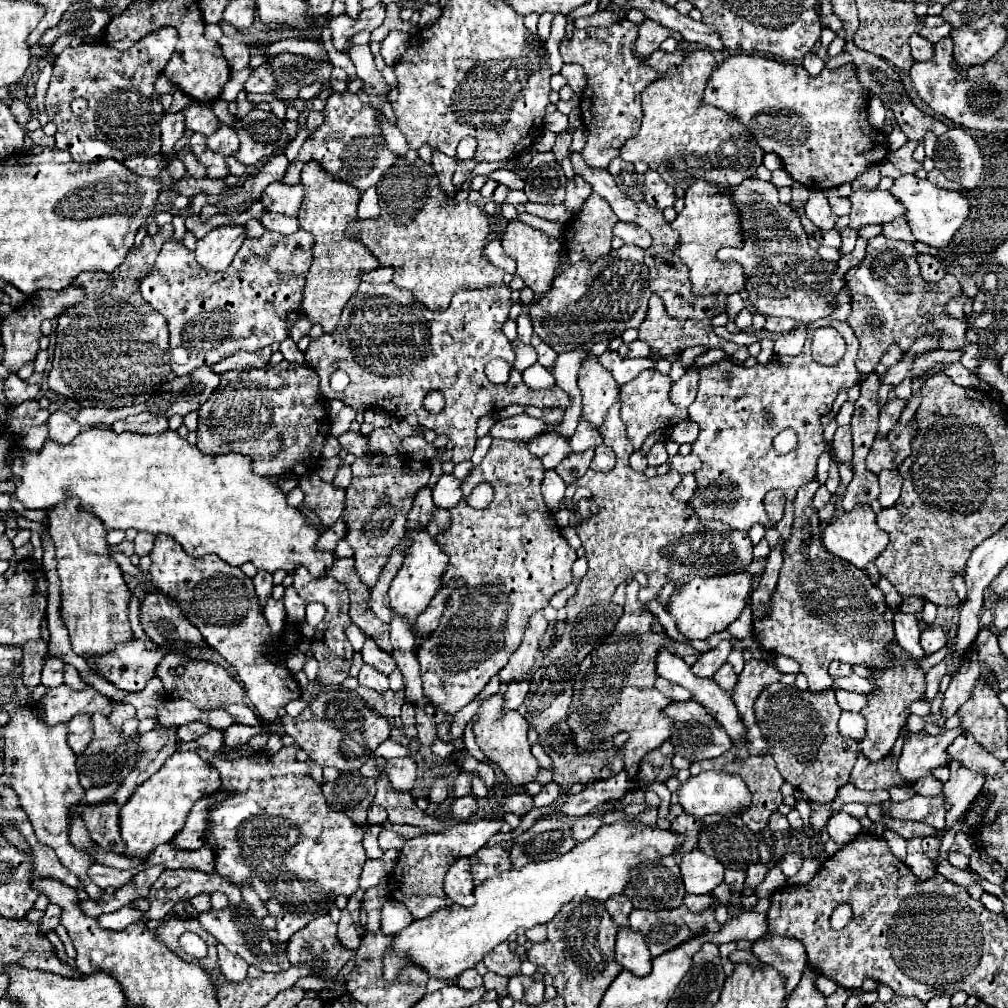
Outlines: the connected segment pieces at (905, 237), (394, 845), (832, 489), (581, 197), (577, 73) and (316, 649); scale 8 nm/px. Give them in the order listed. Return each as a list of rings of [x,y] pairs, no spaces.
[[[899,217],[899,219],[883,225],[883,231],[885,231],[885,237],[889,237],[889,239],[901,239],[907,243],[915,243],[915,237],[909,235],[909,225],[907,225],[905,217]]]
[[[383,829],[381,831],[381,835],[379,835],[379,847],[381,847],[381,851],[389,851],[389,849],[403,849],[403,839],[397,835],[397,833],[393,833],[393,831],[389,831],[389,829]]]
[[[833,461],[831,463],[831,467],[829,467],[829,479],[827,479],[827,483],[825,483],[825,487],[829,489],[829,493],[837,493],[837,489],[839,489],[839,471],[837,471],[837,463]]]
[[[575,175],[571,181],[567,181],[567,195],[565,195],[565,207],[575,215],[575,213],[579,213],[579,209],[581,209],[581,205],[583,205],[583,201],[591,195],[591,185],[583,179],[583,177],[579,177],[579,175]]]
[[[564,64],[560,74],[567,79],[567,83],[576,94],[583,92],[587,80],[585,72],[581,66],[580,69],[576,69],[575,64]]]
[[[299,567],[295,571],[295,591],[299,593],[299,597],[303,597],[305,601],[319,601],[325,605],[327,613],[323,617],[323,621],[317,625],[317,631],[311,639],[311,651],[313,657],[319,661],[319,673],[317,673],[317,681],[321,685],[341,685],[347,675],[349,675],[349,667],[351,667],[351,657],[353,657],[353,647],[345,635],[345,629],[351,625],[349,619],[349,593],[345,589],[345,585],[341,585],[337,579],[333,579],[331,575],[323,577],[323,579],[315,579],[307,569]]]

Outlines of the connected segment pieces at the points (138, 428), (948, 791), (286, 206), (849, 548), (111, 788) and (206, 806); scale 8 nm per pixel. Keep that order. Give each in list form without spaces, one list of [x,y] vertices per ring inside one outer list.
[[[147,411],[147,413],[139,413],[133,415],[133,417],[115,421],[111,425],[111,431],[115,431],[115,433],[131,431],[131,433],[143,433],[143,435],[159,435],[159,433],[167,431],[167,418]]]
[[[951,761],[949,769],[951,769],[951,777],[943,785],[947,803],[951,805],[947,813],[947,829],[951,829],[955,821],[969,809],[969,805],[973,803],[973,799],[979,795],[983,787],[983,773],[975,773],[959,765],[957,761]]]
[[[273,182],[265,189],[265,207],[275,213],[283,213],[289,217],[297,217],[299,205],[303,198],[303,186],[301,183],[290,186]]]
[[[855,505],[851,513],[843,513],[833,523],[829,523],[823,533],[823,545],[827,547],[827,551],[849,561],[859,569],[865,569],[867,563],[877,559],[881,551],[887,547],[887,543],[889,543],[889,535],[883,529],[879,529],[871,505]]]
[[[122,782],[111,783],[105,787],[92,787],[86,790],[84,804],[95,804],[106,797],[111,796],[119,788]]]
[[[223,789],[219,795],[211,795],[211,797],[199,799],[193,805],[183,831],[177,833],[177,837],[171,841],[171,845],[177,845],[179,849],[199,849],[205,843],[203,837],[205,837],[205,833],[209,829],[209,811],[223,797],[227,797],[227,789]]]

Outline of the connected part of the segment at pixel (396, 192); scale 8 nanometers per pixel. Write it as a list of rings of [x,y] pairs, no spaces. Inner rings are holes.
[[[399,157],[375,187],[379,207],[383,207],[381,217],[373,221],[359,219],[349,227],[381,265],[395,269],[393,283],[397,287],[409,289],[427,309],[443,311],[449,307],[457,289],[481,289],[503,281],[505,271],[491,265],[483,255],[491,233],[487,213],[483,213],[477,203],[449,201],[439,189],[431,163],[425,163],[423,159],[409,163]],[[387,207],[391,207],[391,213]]]

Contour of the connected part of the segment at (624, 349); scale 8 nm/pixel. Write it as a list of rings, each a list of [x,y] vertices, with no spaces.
[[[633,341],[633,343],[621,343],[621,347],[617,349],[617,353],[621,357],[641,357],[641,355],[651,355],[651,349],[643,343],[643,341]]]

